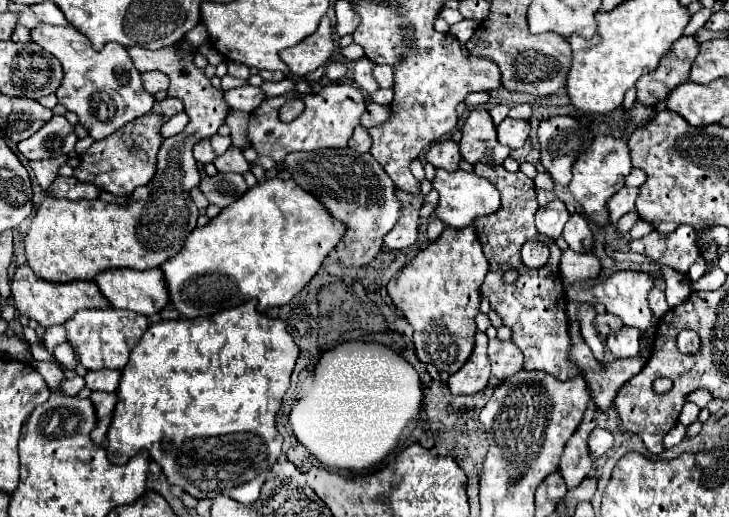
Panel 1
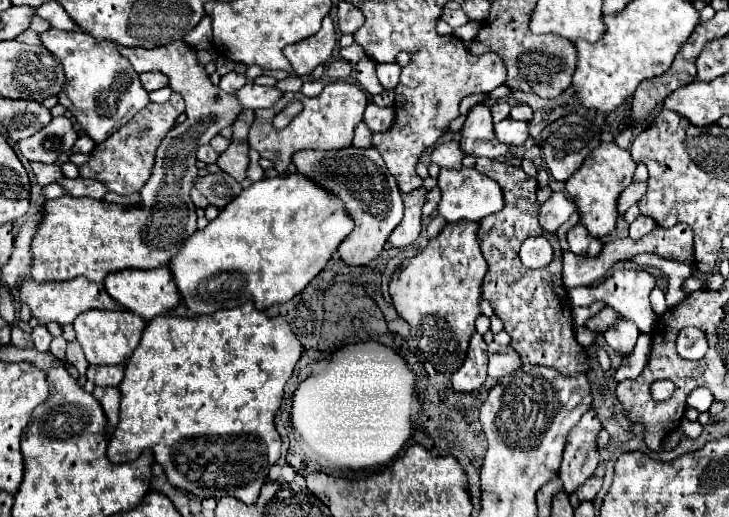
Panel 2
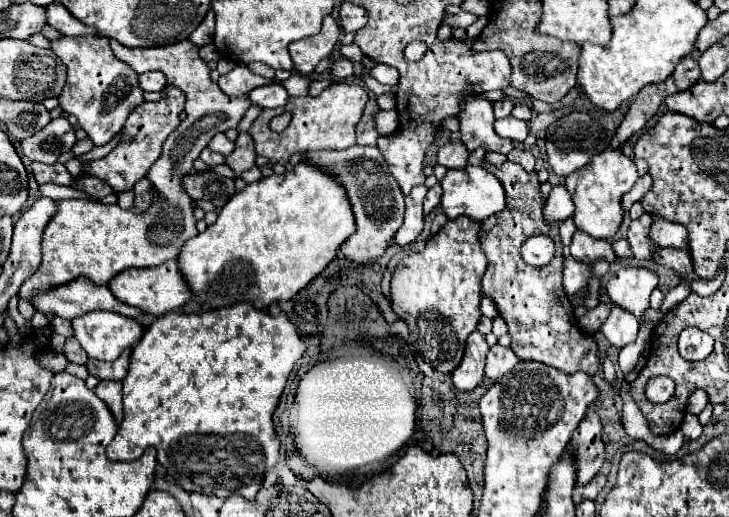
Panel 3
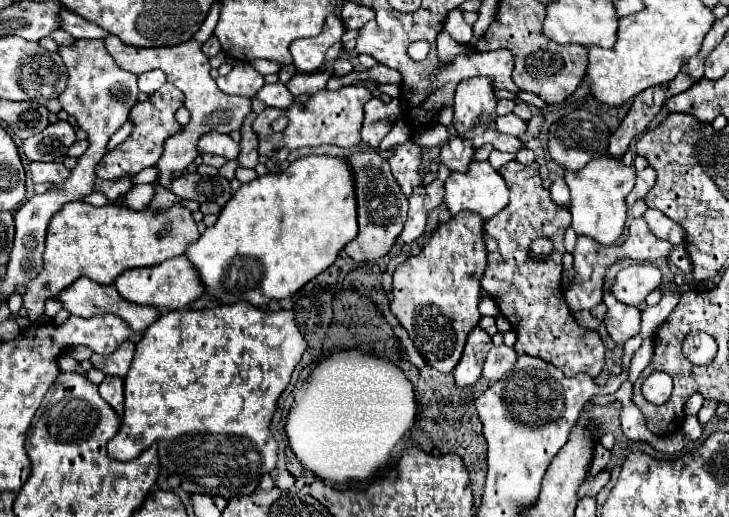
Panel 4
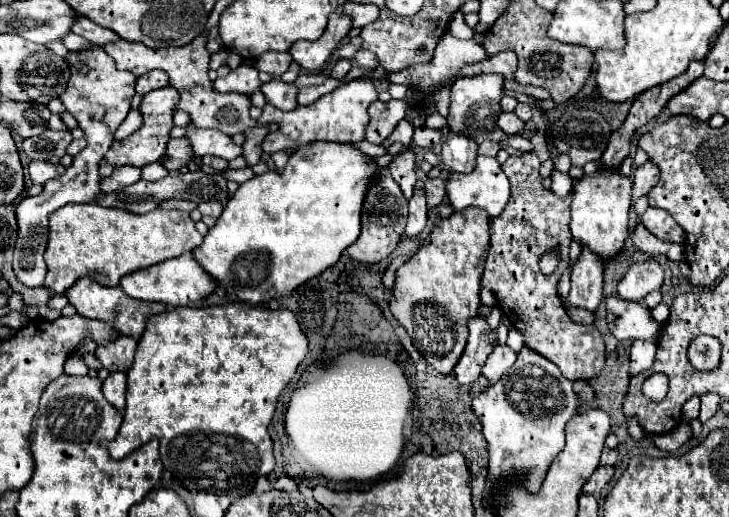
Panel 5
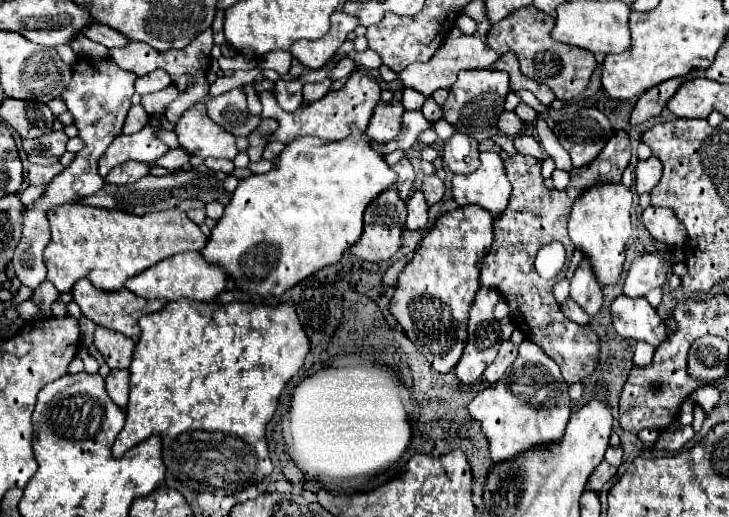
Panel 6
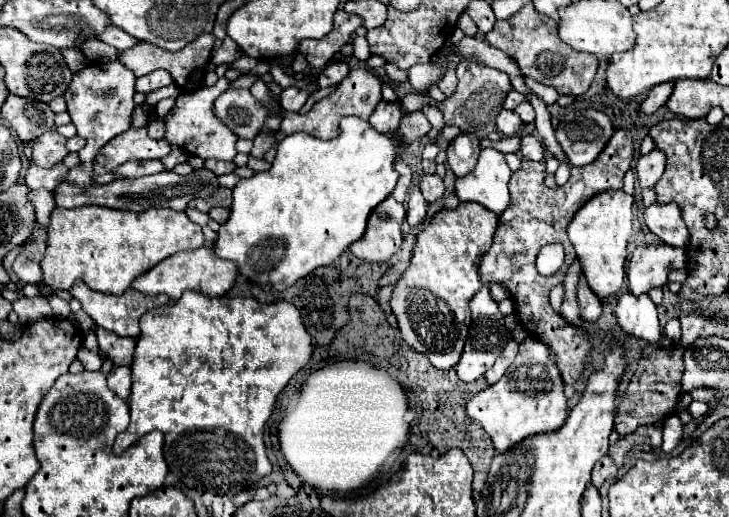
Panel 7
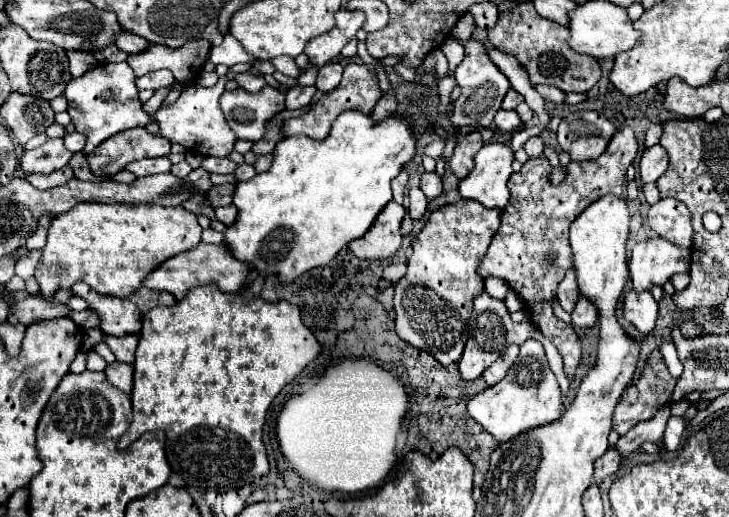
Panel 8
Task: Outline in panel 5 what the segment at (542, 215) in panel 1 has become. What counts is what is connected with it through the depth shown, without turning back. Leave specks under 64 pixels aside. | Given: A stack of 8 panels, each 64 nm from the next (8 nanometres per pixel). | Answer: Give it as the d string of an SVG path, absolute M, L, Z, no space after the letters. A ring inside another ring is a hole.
M552 172L552 186L550 190L556 194L556 196L568 196L570 190L572 190L572 184L570 184L570 176L568 174L562 174L562 172Z

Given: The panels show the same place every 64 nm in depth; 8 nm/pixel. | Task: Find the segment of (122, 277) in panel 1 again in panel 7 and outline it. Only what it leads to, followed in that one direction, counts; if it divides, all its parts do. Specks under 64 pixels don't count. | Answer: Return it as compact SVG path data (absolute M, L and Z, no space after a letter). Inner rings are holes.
M202 246L198 250L178 252L176 256L162 260L160 264L156 264L156 268L150 268L148 272L144 272L144 276L140 276L140 280L136 280L136 284L132 284L132 288L142 294L148 294L148 296L166 294L172 300L178 300L182 296L182 292L186 292L186 290L196 290L200 294L216 298L216 296L224 296L232 288L236 274L238 274L236 264L230 264L228 260L222 260L216 254L212 254L210 246Z

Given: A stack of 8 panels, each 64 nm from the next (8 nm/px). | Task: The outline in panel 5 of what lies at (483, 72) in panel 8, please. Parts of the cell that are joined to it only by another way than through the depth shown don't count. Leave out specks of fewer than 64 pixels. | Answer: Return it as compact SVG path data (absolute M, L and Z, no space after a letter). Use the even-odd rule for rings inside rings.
M478 74L478 76L472 76L472 78L456 80L452 84L452 88L450 88L452 90L450 116L448 116L450 130L456 132L456 134L470 136L478 144L482 144L484 140L492 140L492 142L504 142L506 146L510 146L514 150L520 150L520 152L530 152L532 144L530 144L528 138L524 138L524 136L508 136L496 124L496 116L500 116L502 84L504 84L504 76L498 76L498 74ZM490 116L494 116L494 122L490 120Z

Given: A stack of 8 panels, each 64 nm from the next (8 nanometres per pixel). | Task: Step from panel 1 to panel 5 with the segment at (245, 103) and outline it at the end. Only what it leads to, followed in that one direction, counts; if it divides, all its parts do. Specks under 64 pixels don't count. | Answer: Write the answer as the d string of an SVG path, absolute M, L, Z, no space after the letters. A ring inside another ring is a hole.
M272 80L268 84L262 84L262 94L268 104L274 104L280 110L294 110L296 108L298 90L294 84L286 84L282 80Z

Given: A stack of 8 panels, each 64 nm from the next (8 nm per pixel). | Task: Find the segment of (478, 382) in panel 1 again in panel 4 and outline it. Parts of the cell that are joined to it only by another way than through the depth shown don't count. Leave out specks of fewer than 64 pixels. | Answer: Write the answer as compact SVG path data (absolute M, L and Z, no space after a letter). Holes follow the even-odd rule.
M476 326L468 334L462 360L458 362L458 366L452 372L456 378L456 386L460 386L460 388L474 386L480 380L482 366L484 366L484 360L486 360L486 354L490 348L492 348L490 336L480 326Z

